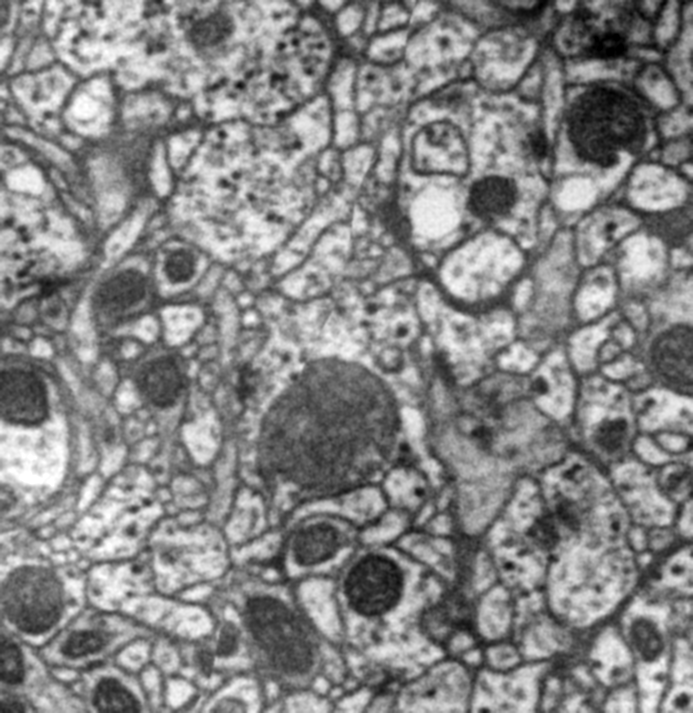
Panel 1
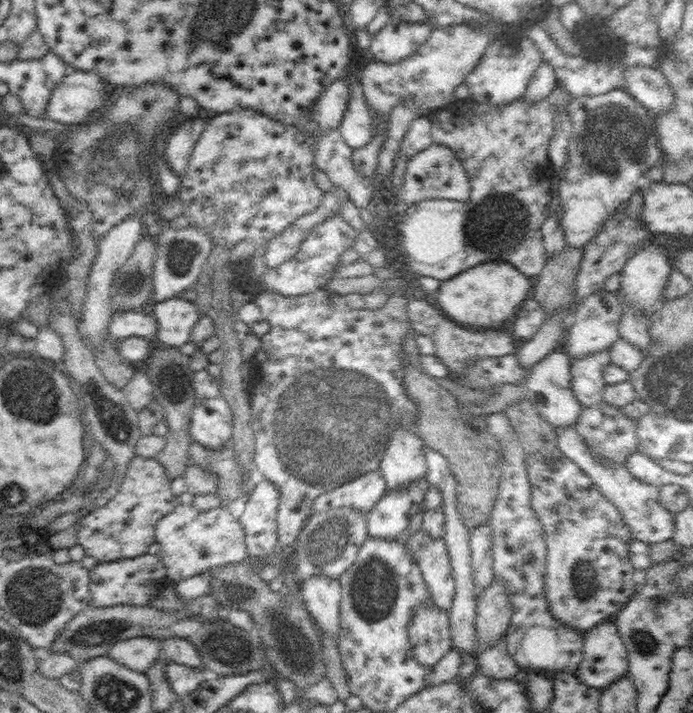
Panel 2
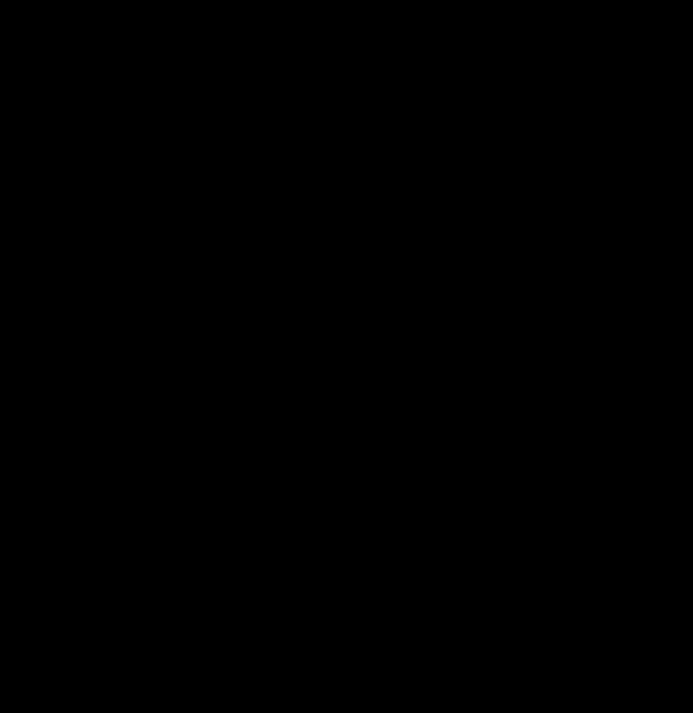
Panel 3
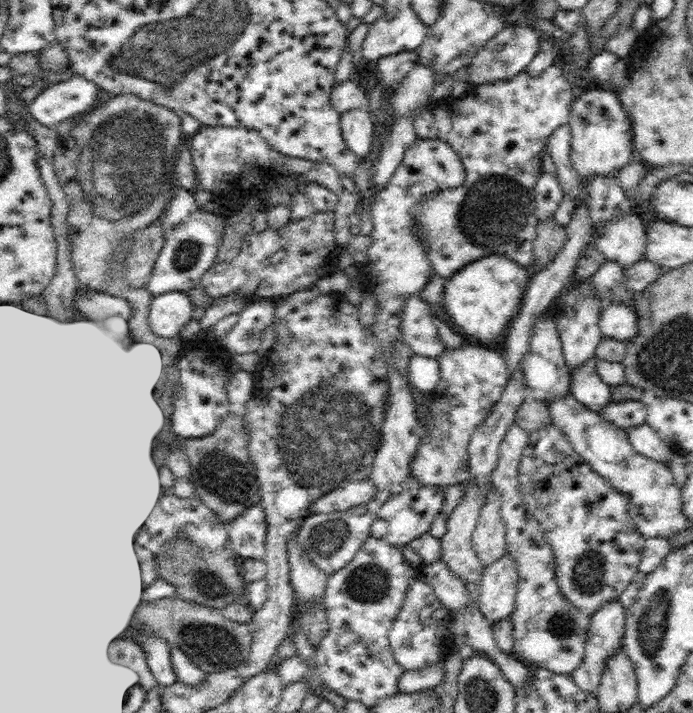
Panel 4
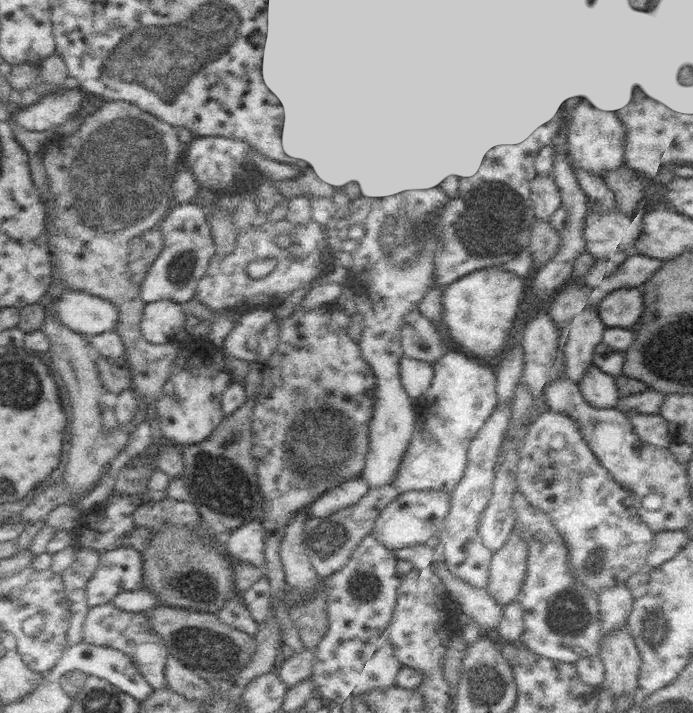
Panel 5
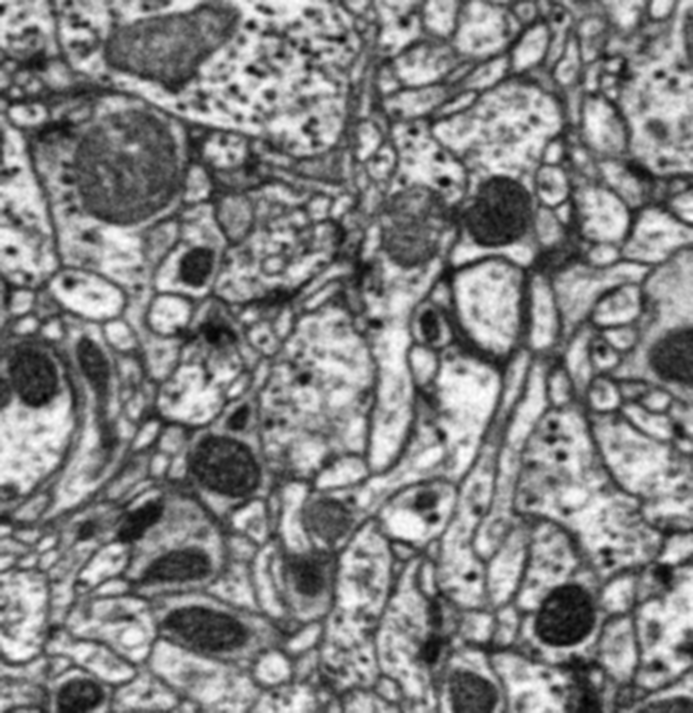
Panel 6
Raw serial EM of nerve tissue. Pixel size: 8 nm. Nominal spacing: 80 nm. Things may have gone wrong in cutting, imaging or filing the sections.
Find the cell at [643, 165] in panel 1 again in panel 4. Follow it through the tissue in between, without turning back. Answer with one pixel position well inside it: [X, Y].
[676, 200]

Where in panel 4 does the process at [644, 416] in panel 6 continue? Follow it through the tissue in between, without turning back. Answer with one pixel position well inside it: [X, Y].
[644, 439]

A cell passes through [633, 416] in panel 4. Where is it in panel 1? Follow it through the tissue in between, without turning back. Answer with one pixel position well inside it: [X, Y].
[604, 413]

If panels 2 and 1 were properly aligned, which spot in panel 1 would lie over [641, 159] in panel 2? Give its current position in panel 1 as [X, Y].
[633, 144]

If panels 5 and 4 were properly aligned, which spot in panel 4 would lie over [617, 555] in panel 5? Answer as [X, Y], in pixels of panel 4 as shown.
[613, 562]

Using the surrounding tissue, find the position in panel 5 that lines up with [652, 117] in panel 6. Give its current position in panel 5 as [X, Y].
[649, 114]

